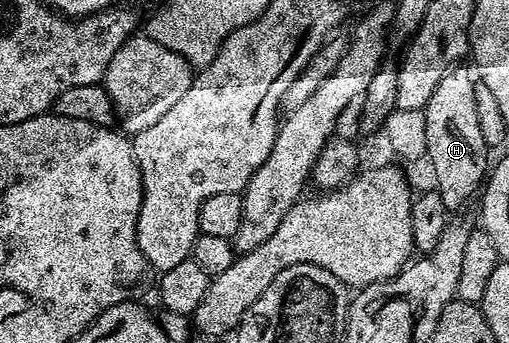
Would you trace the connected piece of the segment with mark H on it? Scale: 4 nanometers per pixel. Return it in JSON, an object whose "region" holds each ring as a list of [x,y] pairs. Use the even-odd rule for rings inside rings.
{"region":[[[458,64],[439,80],[439,88],[431,92],[431,100],[425,105],[425,119],[427,120],[427,163],[433,169],[437,177],[435,188],[439,196],[443,196],[443,204],[447,204],[450,212],[461,212],[461,209],[469,201],[478,197],[483,183],[491,169],[491,158],[489,162],[490,147],[485,145],[483,132],[479,132],[479,115],[475,113],[475,88],[479,85],[474,71],[468,65]]]}

